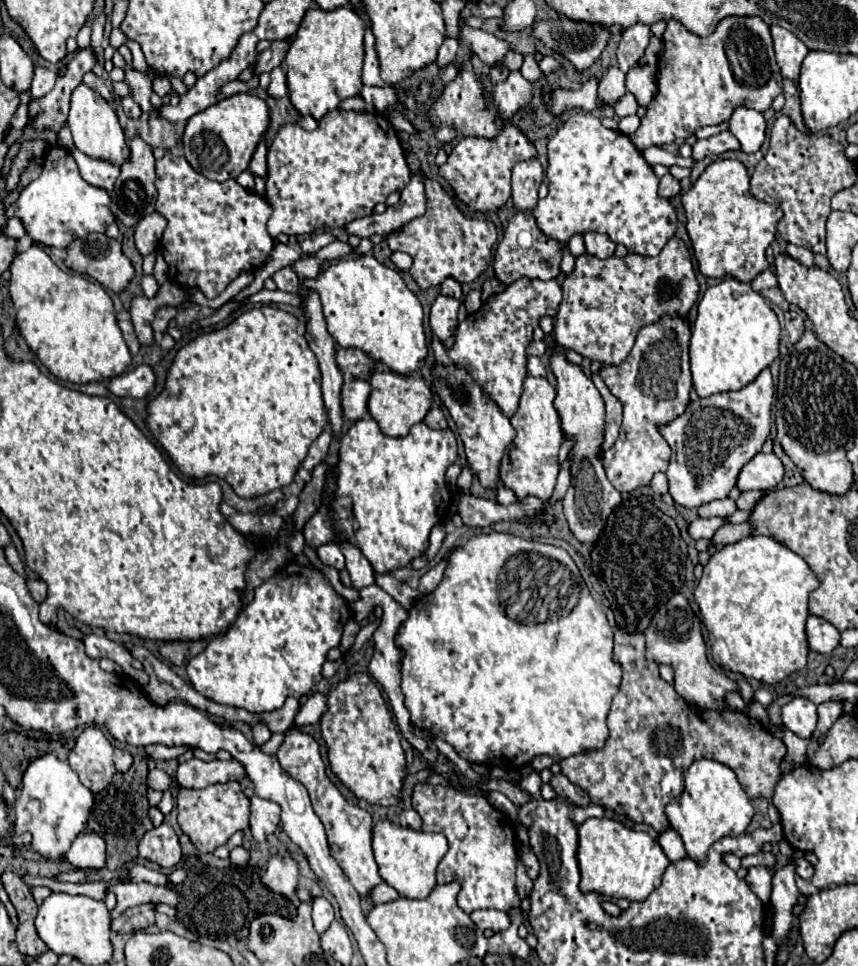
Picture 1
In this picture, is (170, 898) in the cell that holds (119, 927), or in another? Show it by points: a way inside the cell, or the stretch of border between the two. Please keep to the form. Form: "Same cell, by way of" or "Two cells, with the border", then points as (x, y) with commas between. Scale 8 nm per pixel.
Two cells, with the border (111, 918), (117, 919), (126, 909), (131, 909), (141, 904), (155, 904)

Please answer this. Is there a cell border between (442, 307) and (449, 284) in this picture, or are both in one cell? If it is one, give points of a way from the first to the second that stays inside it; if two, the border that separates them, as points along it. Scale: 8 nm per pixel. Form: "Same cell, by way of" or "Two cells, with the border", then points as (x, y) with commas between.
Two cells, with the border (441, 294), (448, 297), (453, 297), (454, 299), (461, 301)

